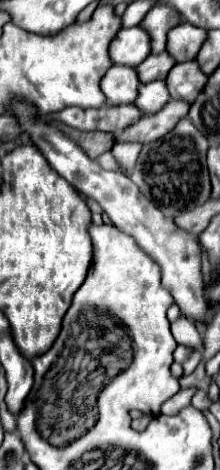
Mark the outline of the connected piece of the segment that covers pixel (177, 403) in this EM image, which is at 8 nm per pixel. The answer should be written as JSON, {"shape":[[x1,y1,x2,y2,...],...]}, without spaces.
{"shape":[[182,388,180,392,176,392,172,398,168,398,162,404,162,414,178,414,184,406,190,404,194,392,196,392,196,388]]}

